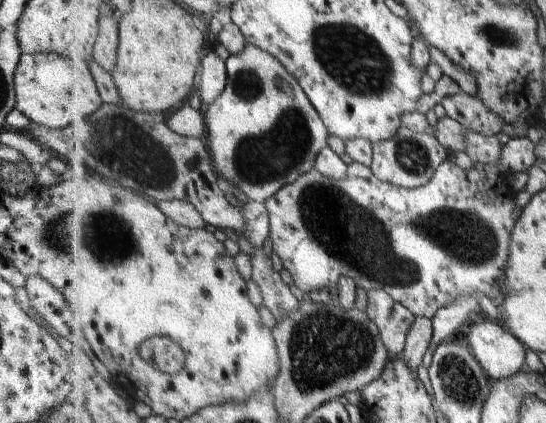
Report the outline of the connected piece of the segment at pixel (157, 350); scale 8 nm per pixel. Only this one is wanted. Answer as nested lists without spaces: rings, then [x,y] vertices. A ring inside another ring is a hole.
[[[152,338],[146,340],[141,346],[142,358],[145,358],[156,369],[161,370],[173,378],[179,377],[187,354],[182,352],[180,346],[172,344],[170,338]]]

